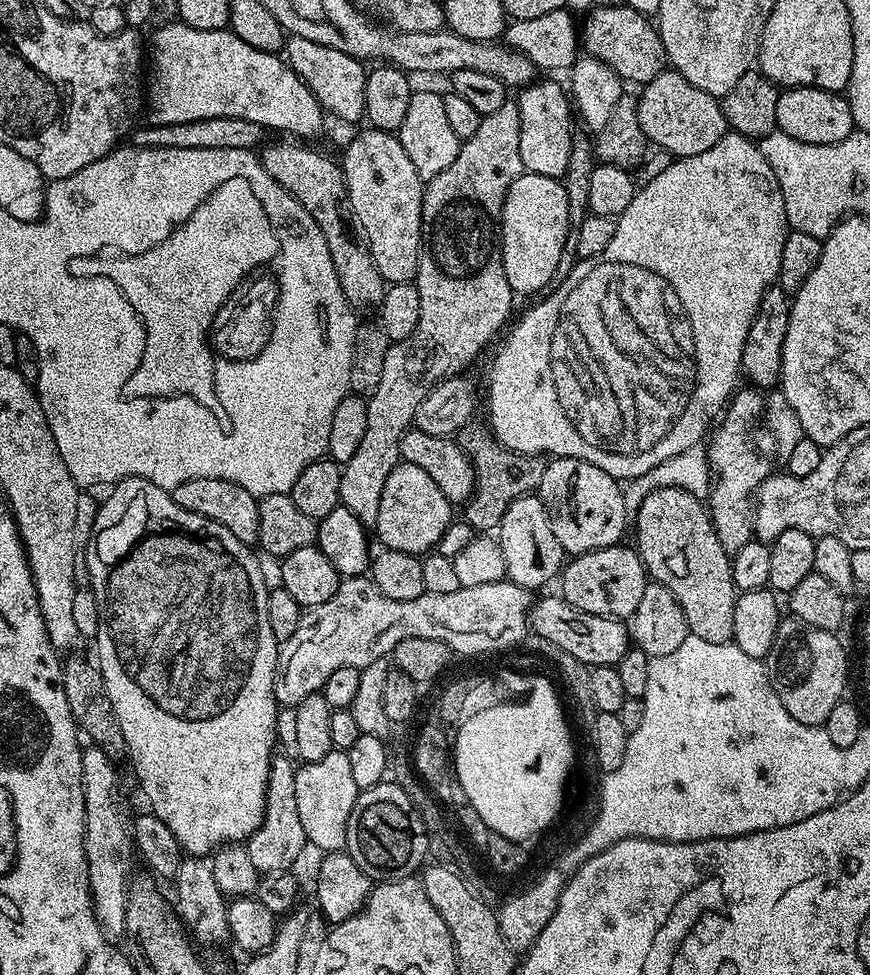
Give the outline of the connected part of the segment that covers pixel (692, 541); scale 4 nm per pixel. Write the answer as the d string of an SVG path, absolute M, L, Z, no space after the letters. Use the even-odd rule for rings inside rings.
M659 488L645 498L640 509L635 512L634 520L634 547L640 554L640 561L655 583L666 586L666 590L674 594L678 606L682 606L682 614L686 614L689 633L698 638L706 638L706 642L731 644L734 634L734 602L738 595L732 573L732 557L726 550L722 550L722 542L718 542L718 534L712 525L705 501L681 488Z

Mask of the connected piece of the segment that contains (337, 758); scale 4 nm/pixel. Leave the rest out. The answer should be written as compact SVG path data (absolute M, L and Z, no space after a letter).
M339 750L330 751L324 758L319 758L317 761L310 761L308 763L301 763L296 770L296 777L294 778L294 799L298 801L298 819L302 821L302 830L306 830L306 838L311 847L321 848L321 853L327 854L330 852L343 852L348 846L348 819L354 810L354 802L359 798L362 789L354 782L352 767L350 766L350 758L347 752Z

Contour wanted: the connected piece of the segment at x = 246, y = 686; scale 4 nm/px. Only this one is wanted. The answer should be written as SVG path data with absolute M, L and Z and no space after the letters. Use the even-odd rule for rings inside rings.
M128 476L111 485L109 492L112 493L105 500L99 501L92 536L86 545L85 554L90 587L96 595L100 611L98 634L94 637L97 656L95 659L104 679L104 689L110 698L110 706L122 730L127 759L132 759L136 780L140 783L145 798L152 803L151 815L162 818L162 822L170 826L170 834L178 838L181 849L187 855L208 856L225 844L247 841L264 821L268 767L272 765L274 755L272 743L276 740L278 711L274 694L278 641L274 638L274 630L270 630L270 621L266 615L266 598L270 584L269 581L264 581L264 572L249 545L238 542L238 538L234 538L234 534L230 534L226 526L202 514L182 510L182 506L174 502L171 491L154 486L154 482L149 480Z

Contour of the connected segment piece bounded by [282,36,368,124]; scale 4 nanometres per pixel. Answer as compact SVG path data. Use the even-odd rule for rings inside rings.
M288 36L282 49L286 63L302 78L302 82L318 98L320 107L329 117L345 120L348 124L356 124L365 119L366 110L366 78L368 72L365 65L355 60L350 54L342 54L342 50L334 50L331 46L321 46L318 42L310 42L310 38Z

